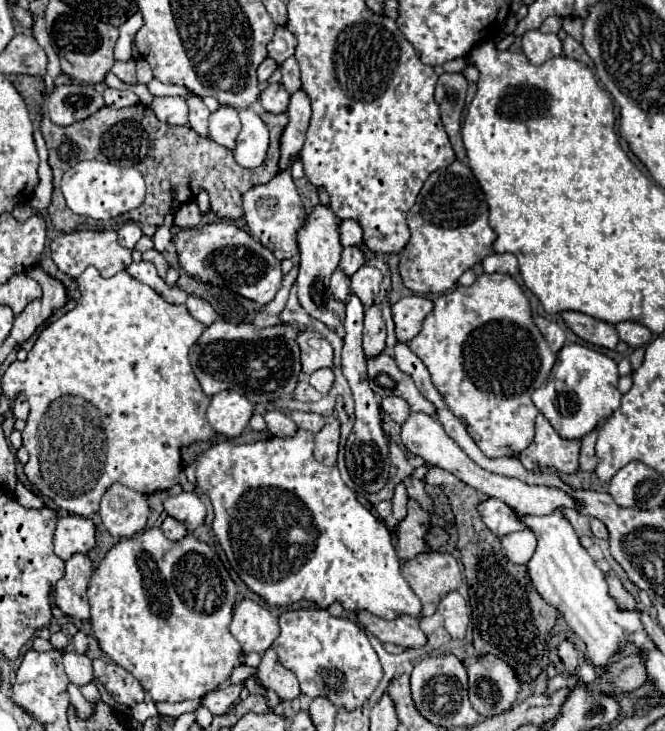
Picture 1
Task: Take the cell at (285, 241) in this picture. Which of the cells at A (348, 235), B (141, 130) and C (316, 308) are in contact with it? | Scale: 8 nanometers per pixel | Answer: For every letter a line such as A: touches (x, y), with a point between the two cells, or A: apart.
A: apart
B: touches (250, 188)
C: touches (297, 235)

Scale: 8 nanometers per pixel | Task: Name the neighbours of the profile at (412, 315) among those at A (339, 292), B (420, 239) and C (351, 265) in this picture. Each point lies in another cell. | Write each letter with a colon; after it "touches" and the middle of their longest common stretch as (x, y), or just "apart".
A: apart
B: touches (422, 295)
C: apart

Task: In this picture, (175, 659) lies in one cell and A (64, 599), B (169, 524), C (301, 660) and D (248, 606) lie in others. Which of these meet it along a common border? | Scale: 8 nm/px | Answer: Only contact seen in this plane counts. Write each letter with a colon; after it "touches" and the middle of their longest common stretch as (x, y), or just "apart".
A: touches (87, 596)
B: touches (170, 538)
C: apart
D: touches (231, 632)

